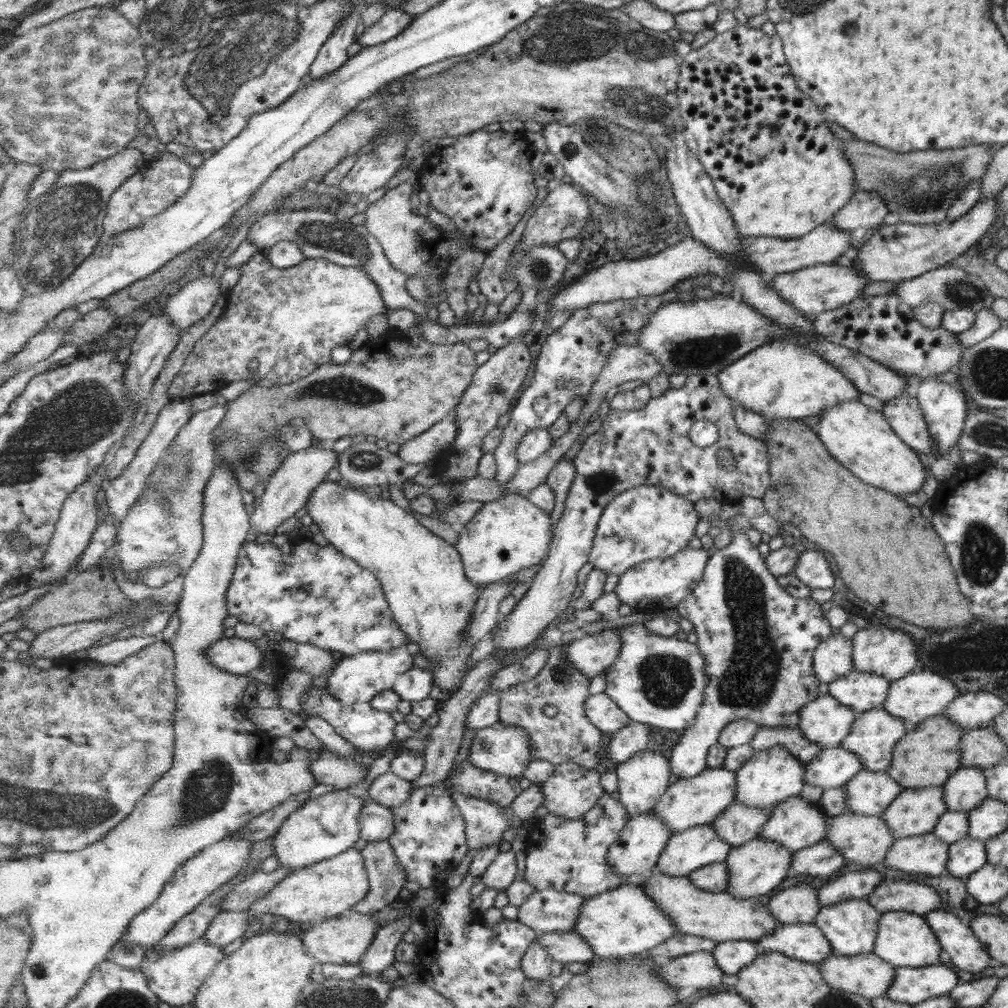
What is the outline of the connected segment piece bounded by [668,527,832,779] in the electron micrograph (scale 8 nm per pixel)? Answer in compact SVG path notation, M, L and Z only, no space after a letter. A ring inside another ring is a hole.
M739 527L727 530L731 534L731 543L717 550L715 556L709 559L701 580L677 608L697 634L694 644L702 655L707 678L703 700L693 725L680 733L678 743L672 746L668 755L672 773L678 779L698 776L707 768L706 756L710 746L718 744L719 733L730 722L747 719L761 727L795 727L799 722L799 708L818 697L817 685L820 682L811 666L813 651L825 637L832 634L832 628L817 601L787 594L767 570L757 548L745 538L744 530Z

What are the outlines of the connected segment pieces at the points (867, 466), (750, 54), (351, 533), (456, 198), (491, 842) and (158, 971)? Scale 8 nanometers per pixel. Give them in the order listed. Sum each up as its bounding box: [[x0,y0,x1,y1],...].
[[813,400,927,496],[678,26,856,238],[307,481,482,696],[416,129,539,252],[446,782,517,851],[140,938,225,1007]]

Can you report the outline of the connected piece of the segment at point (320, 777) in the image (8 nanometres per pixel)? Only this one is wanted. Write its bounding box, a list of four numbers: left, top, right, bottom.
[312,753,369,789]

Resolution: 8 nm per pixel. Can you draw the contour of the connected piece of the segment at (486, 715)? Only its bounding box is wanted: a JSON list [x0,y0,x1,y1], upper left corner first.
[467,689,501,730]

